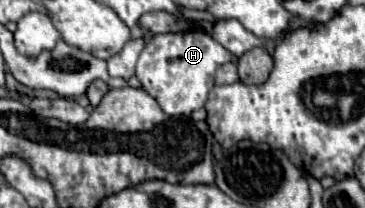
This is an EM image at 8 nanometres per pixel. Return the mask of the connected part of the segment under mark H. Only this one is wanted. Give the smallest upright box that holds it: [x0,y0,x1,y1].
[136,29,236,117]

